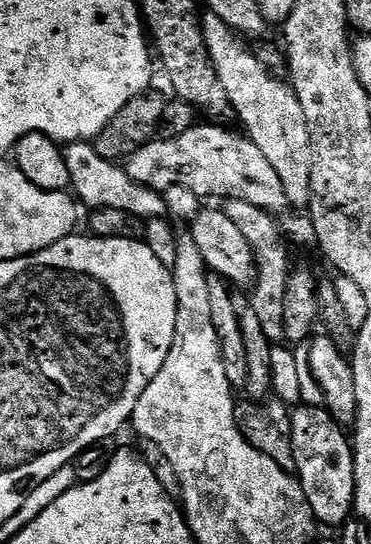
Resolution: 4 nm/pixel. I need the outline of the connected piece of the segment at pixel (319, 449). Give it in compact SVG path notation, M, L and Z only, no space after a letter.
M299 406L291 412L291 437L293 458L299 485L305 490L305 498L313 510L316 521L323 524L343 524L352 519L355 507L355 450L352 441L343 432L339 421L331 417L326 407Z

